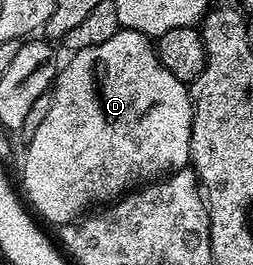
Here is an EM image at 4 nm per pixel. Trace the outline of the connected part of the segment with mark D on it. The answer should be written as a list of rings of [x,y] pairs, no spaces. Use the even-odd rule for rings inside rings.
[[[119,27],[112,38],[96,46],[81,48],[69,58],[67,64],[65,61],[61,65],[52,85],[48,114],[25,145],[26,157],[22,160],[21,191],[29,207],[55,226],[71,223],[87,210],[113,202],[135,186],[161,180],[190,164],[194,113],[190,89],[187,81],[164,70],[151,37]]]

